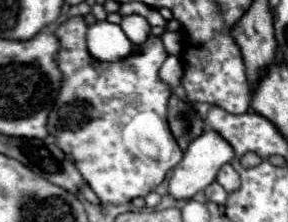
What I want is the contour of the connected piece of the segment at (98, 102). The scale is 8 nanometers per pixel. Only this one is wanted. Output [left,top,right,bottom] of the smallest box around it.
[49,16,183,204]

